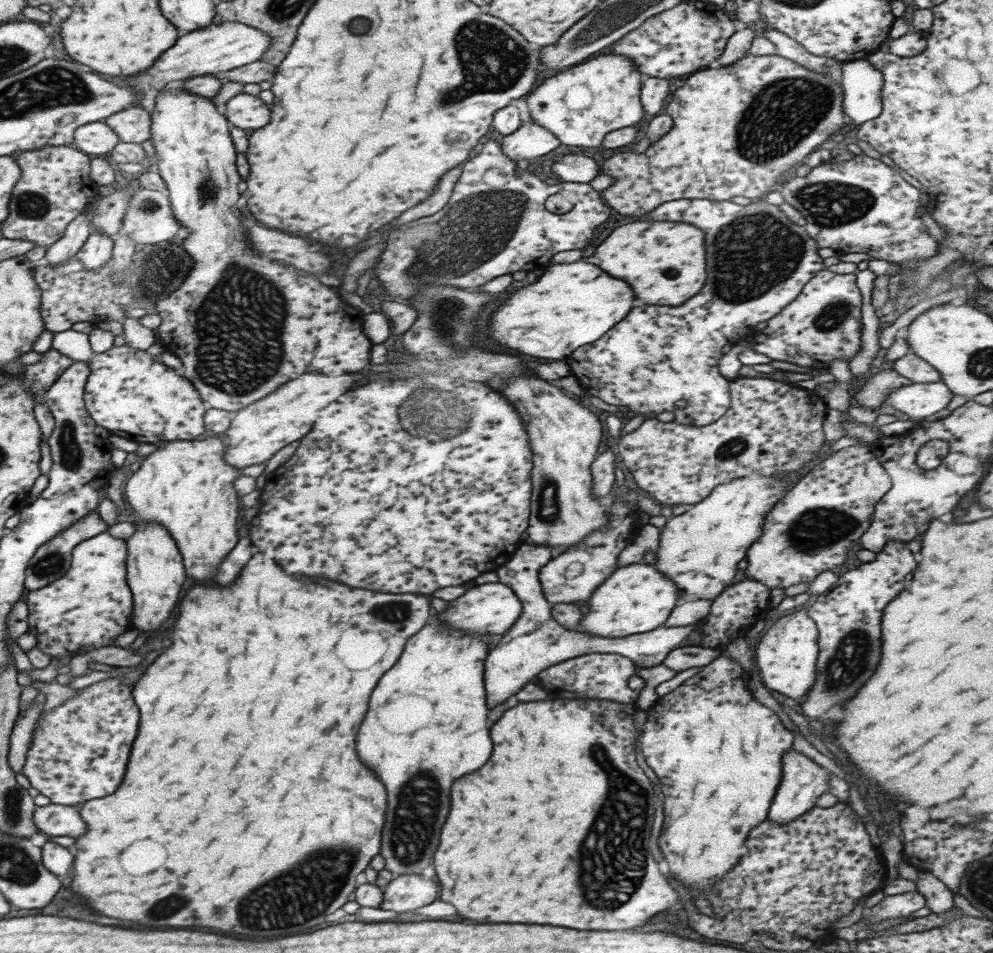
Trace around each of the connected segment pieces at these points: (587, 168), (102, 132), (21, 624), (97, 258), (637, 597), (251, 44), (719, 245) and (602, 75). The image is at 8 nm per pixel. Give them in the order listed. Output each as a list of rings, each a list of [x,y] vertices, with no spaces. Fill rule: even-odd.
[[[567,154],[561,160],[553,162],[549,172],[555,174],[561,184],[573,184],[573,182],[589,184],[589,180],[599,176],[597,166],[595,166],[595,162],[591,158],[575,156],[575,154]]]
[[[101,120],[101,122],[79,126],[73,136],[73,144],[75,144],[73,148],[85,156],[87,154],[101,156],[101,154],[111,154],[111,150],[121,142],[113,134],[113,130]]]
[[[15,602],[13,610],[11,610],[11,616],[9,616],[9,622],[7,622],[7,626],[9,626],[9,638],[11,638],[9,652],[13,656],[13,666],[15,666],[17,672],[31,672],[31,670],[35,670],[35,666],[29,662],[29,658],[21,652],[21,648],[15,642],[19,636],[23,636],[23,634],[29,632],[27,616],[29,616],[27,606],[23,602]]]
[[[93,226],[87,242],[79,248],[75,258],[79,258],[83,262],[85,270],[97,270],[111,260],[113,246],[115,246],[113,236],[107,236],[105,232],[101,232],[99,228]]]
[[[631,564],[625,568],[617,568],[597,590],[593,590],[589,598],[589,606],[581,622],[577,624],[577,632],[583,632],[587,636],[599,636],[599,638],[627,638],[633,634],[645,634],[651,632],[669,618],[671,608],[677,600],[677,588],[663,578],[657,570],[645,564]]]
[[[241,22],[209,24],[201,30],[193,30],[185,36],[179,36],[177,42],[169,50],[165,50],[165,54],[161,54],[161,58],[157,58],[153,68],[129,78],[131,82],[127,82],[127,84],[135,86],[137,80],[141,78],[141,80],[147,80],[155,90],[161,90],[171,80],[175,80],[179,84],[183,80],[191,80],[193,76],[199,78],[201,74],[225,74],[229,70],[257,62],[269,50],[271,42],[273,42],[273,38],[267,32],[257,30],[253,26],[245,26]]]
[[[671,200],[657,206],[647,214],[647,220],[671,220],[685,222],[699,228],[705,236],[705,272],[707,280],[703,288],[683,302],[681,306],[637,306],[597,342],[573,350],[563,362],[569,366],[571,376],[577,378],[579,386],[591,398],[599,398],[605,404],[625,406],[631,412],[645,416],[671,418],[683,422],[685,426],[707,426],[719,420],[731,406],[729,382],[719,374],[721,348],[725,344],[737,344],[745,338],[747,330],[759,322],[769,322],[777,316],[789,302],[793,302],[803,286],[821,270],[825,270],[823,260],[815,254],[817,242],[807,234],[803,226],[795,226],[777,206],[753,200],[753,204],[737,206],[733,202],[713,202],[713,200]],[[685,400],[683,408],[675,408],[675,402]]]
[[[605,52],[605,56],[597,56],[559,72],[553,78],[541,80],[541,84],[527,96],[527,108],[533,122],[547,128],[561,146],[597,148],[607,132],[633,128],[633,124],[643,118],[639,88],[641,74],[633,70],[631,60]]]

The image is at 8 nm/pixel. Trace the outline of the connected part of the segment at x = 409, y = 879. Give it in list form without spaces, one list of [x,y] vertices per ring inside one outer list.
[[[419,874],[395,876],[389,880],[383,890],[383,900],[379,904],[381,910],[391,910],[397,916],[413,912],[437,898],[437,886],[431,880],[425,880]]]

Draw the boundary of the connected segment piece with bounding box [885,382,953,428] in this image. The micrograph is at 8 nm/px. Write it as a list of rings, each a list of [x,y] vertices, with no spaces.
[[[943,382],[933,384],[909,384],[893,390],[885,404],[893,406],[897,412],[907,416],[907,422],[913,422],[913,428],[925,422],[927,416],[941,412],[951,402],[953,392]]]

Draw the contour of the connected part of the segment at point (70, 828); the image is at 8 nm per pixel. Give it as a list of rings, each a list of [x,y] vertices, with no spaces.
[[[47,804],[47,806],[35,808],[33,822],[37,830],[49,838],[55,838],[55,836],[77,838],[85,832],[85,824],[79,816],[81,814],[73,806]]]

